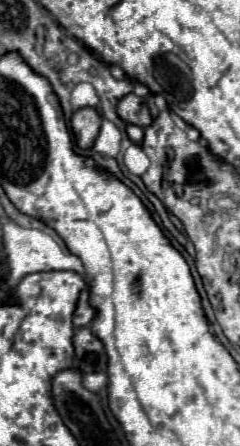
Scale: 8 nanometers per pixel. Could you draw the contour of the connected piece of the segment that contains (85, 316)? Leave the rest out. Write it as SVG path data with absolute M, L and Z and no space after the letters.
M84 287L84 289L80 291L78 305L76 305L76 311L74 311L74 315L72 315L74 327L88 327L88 325L92 323L92 319L94 319L94 309L92 309L90 303L88 303L88 295L90 295L90 291L88 291L88 287Z

